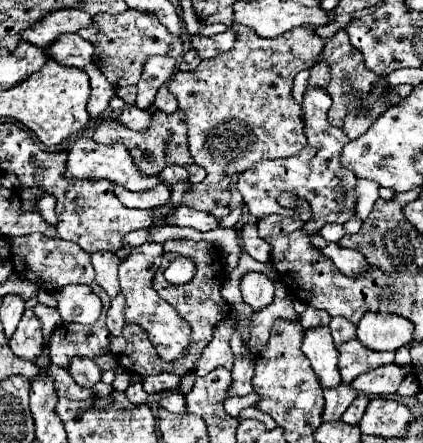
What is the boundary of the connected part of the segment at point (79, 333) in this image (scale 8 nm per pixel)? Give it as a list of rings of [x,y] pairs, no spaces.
[[[96,282],[90,284],[92,292],[102,300],[102,314],[100,318],[90,324],[62,324],[54,334],[50,336],[50,360],[52,364],[60,368],[68,368],[70,360],[80,356],[80,358],[98,358],[108,352],[108,342],[110,334],[106,328],[106,312],[110,306],[110,298],[104,292],[102,286]]]

